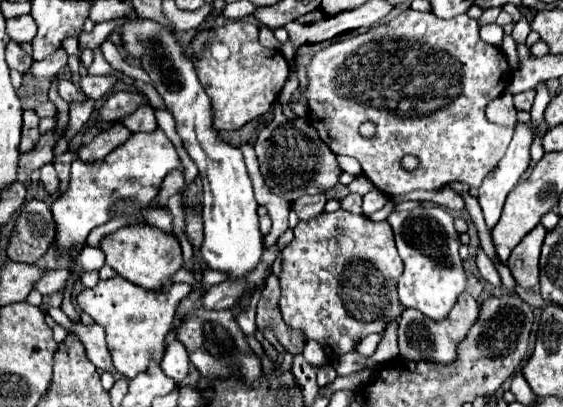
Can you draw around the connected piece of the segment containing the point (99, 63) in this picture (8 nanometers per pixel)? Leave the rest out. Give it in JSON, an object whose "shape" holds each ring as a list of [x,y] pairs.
{"shape":[[[100,46],[98,48],[94,48],[94,64],[88,68],[88,74],[90,75],[114,75],[120,80],[124,80],[125,74],[121,72],[114,71],[114,69],[104,60],[104,56],[102,56],[102,50],[100,50]]]}

